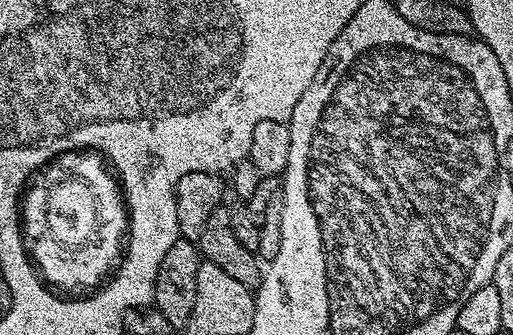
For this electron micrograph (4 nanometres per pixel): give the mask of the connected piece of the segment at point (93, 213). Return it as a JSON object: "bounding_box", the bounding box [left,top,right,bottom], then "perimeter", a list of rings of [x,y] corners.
{"bounding_box":[19,151,127,290],"perimeter":[[[93,151],[62,153],[44,166],[24,190],[19,216],[23,222],[25,248],[38,274],[58,290],[100,286],[122,256],[123,242],[127,237],[127,202],[118,178],[107,165],[105,170],[104,164],[106,162]]]}

